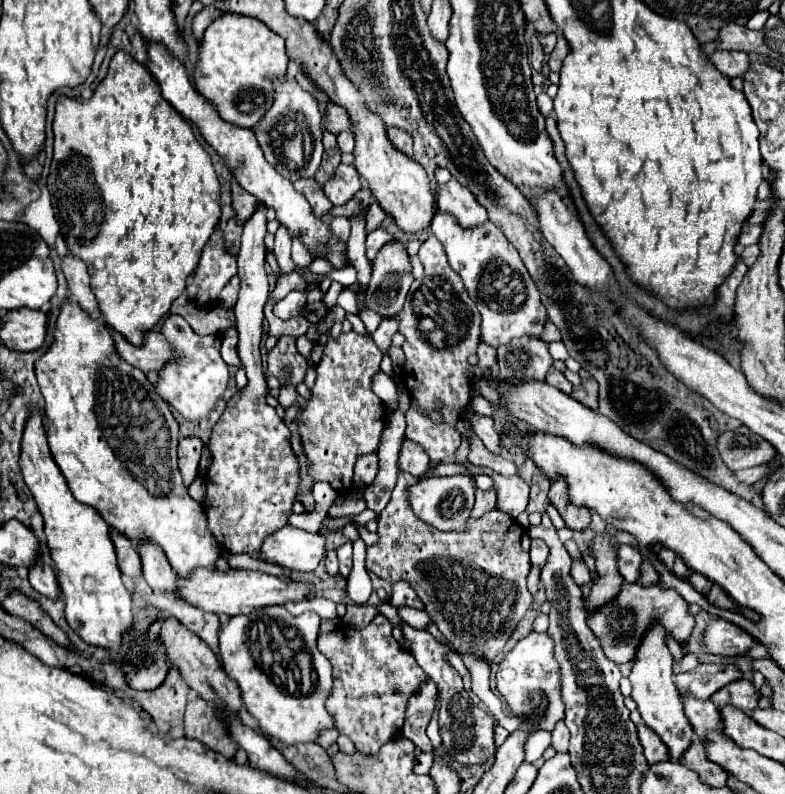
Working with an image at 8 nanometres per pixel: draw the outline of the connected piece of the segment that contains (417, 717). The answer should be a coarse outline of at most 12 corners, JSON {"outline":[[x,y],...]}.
{"outline":[[431,679],[411,695],[403,735],[431,753],[425,733],[435,709],[437,687]]}

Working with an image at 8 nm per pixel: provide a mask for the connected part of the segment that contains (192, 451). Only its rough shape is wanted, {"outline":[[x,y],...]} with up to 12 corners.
{"outline":[[179,441],[179,471],[189,487],[199,475],[203,443]]}

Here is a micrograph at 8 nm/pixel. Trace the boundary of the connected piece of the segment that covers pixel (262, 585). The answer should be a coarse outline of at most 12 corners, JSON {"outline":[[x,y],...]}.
{"outline":[[191,571],[177,597],[215,615],[241,615],[309,585],[261,571]]}

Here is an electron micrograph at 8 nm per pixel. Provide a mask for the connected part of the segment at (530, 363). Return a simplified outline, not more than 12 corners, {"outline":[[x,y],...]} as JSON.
{"outline":[[539,337],[497,349],[507,383],[545,381],[553,359]]}

